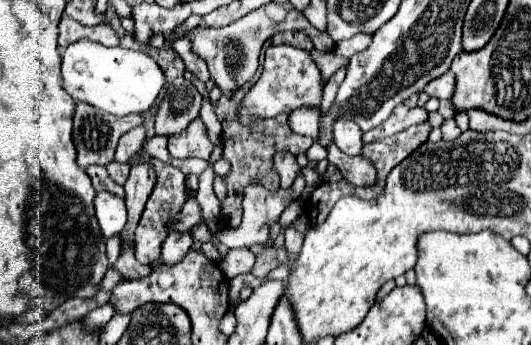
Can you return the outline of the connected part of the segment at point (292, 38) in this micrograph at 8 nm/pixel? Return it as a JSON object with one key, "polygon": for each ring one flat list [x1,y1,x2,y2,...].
{"polygon":[[279,32,271,38,271,42,273,44,289,44,289,46,295,46,295,48,301,48,307,52,313,50,313,42,305,32]]}

